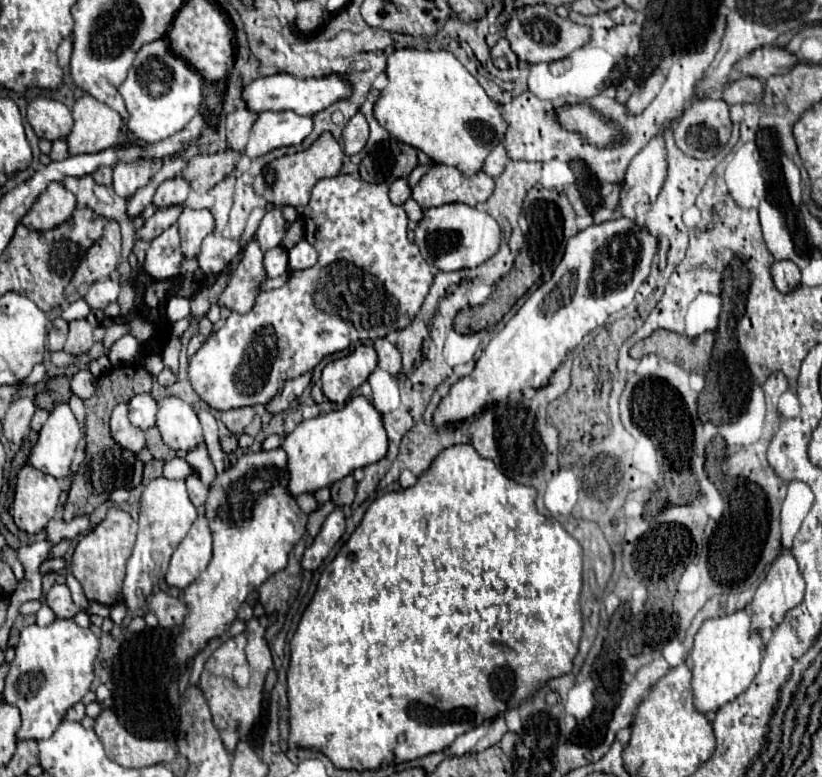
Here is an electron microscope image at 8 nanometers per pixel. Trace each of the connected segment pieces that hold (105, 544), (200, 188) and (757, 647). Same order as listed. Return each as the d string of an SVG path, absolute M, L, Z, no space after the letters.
M109 509L105 521L101 521L91 533L87 533L75 547L71 571L73 577L81 583L85 597L89 601L97 601L101 605L115 605L123 601L123 579L125 579L125 567L133 553L133 545L137 539L137 523L129 517L129 513L121 509Z
M233 149L215 153L215 155L197 155L197 157L189 159L189 165L181 175L185 175L185 179L189 179L191 187L197 193L207 193L209 189L219 185L227 175L231 175L233 167L237 165L237 161L241 157L243 157L243 153L233 151Z
M737 611L733 615L709 619L701 625L695 635L695 645L689 655L693 673L693 705L699 713L717 711L725 703L737 699L755 679L759 663L763 657L761 637L751 635L751 623L747 611Z

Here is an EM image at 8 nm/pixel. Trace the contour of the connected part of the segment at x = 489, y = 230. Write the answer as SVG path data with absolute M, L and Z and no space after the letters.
M447 203L425 211L423 219L417 223L415 229L415 243L421 251L421 257L439 271L449 273L461 269L475 269L493 255L497 255L501 245L501 227L489 213L477 207L469 207L463 203Z

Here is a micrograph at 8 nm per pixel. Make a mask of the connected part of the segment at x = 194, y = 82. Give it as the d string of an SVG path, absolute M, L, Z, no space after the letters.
M165 39L147 43L139 49L127 79L121 83L119 93L125 99L125 107L129 113L129 133L137 141L155 143L167 139L169 135L181 131L195 113L199 113L203 103L203 79L201 75L189 67L181 57L177 57Z

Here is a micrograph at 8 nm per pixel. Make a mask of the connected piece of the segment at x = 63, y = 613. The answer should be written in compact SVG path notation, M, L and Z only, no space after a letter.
M55 583L51 587L51 591L47 593L47 605L51 607L51 611L55 613L57 619L73 619L81 611L73 603L69 587L67 585L59 585L59 583Z

